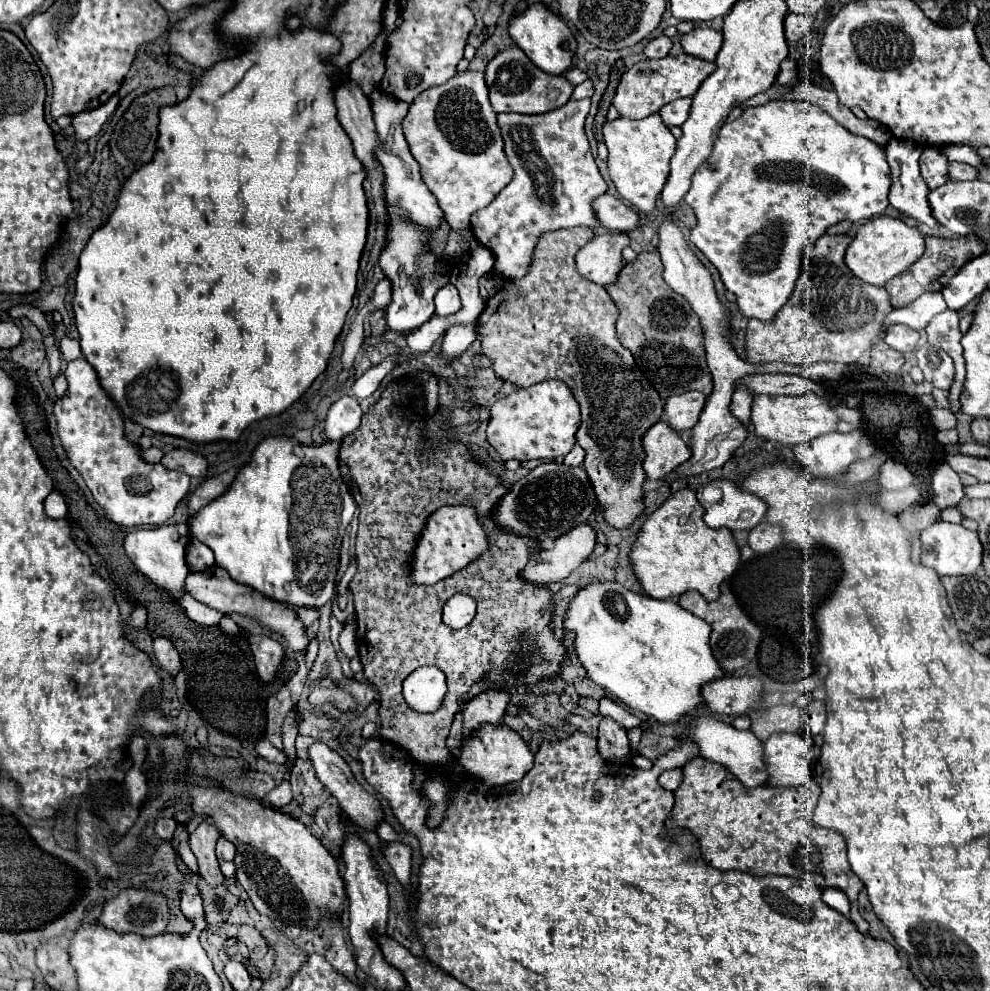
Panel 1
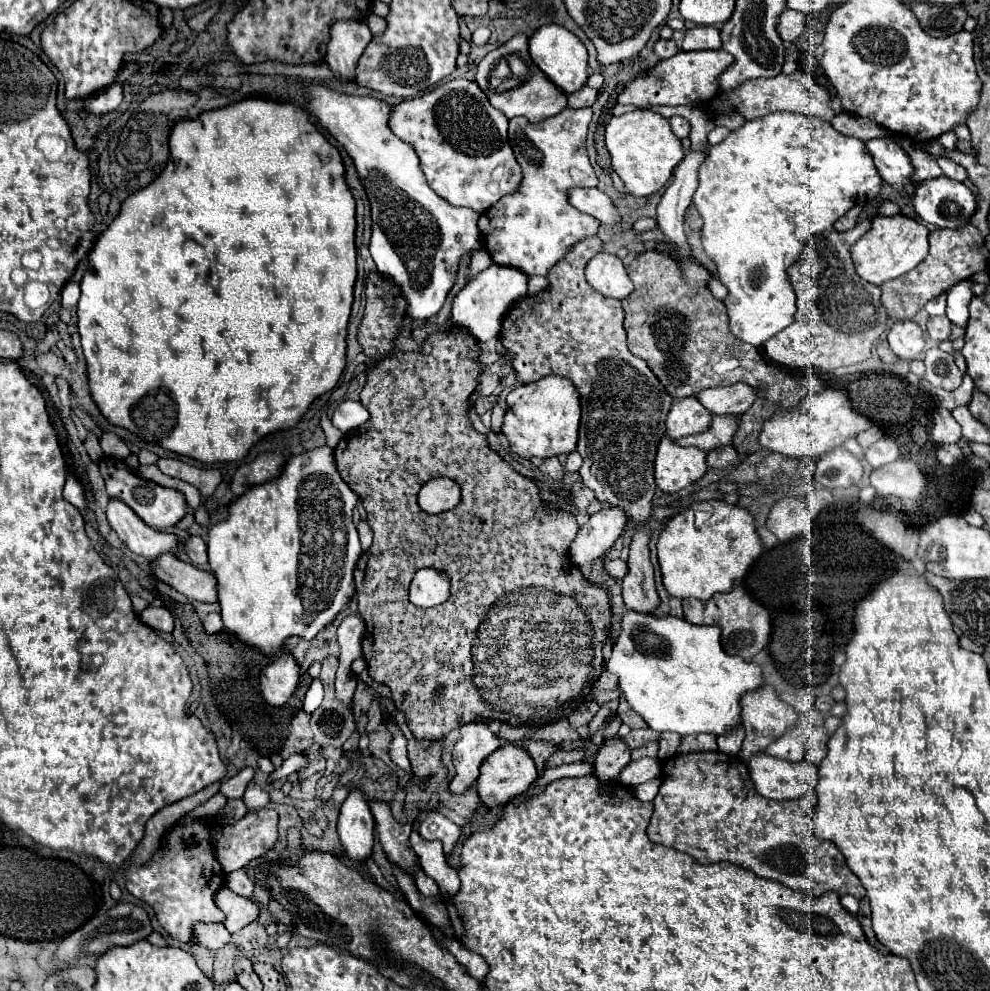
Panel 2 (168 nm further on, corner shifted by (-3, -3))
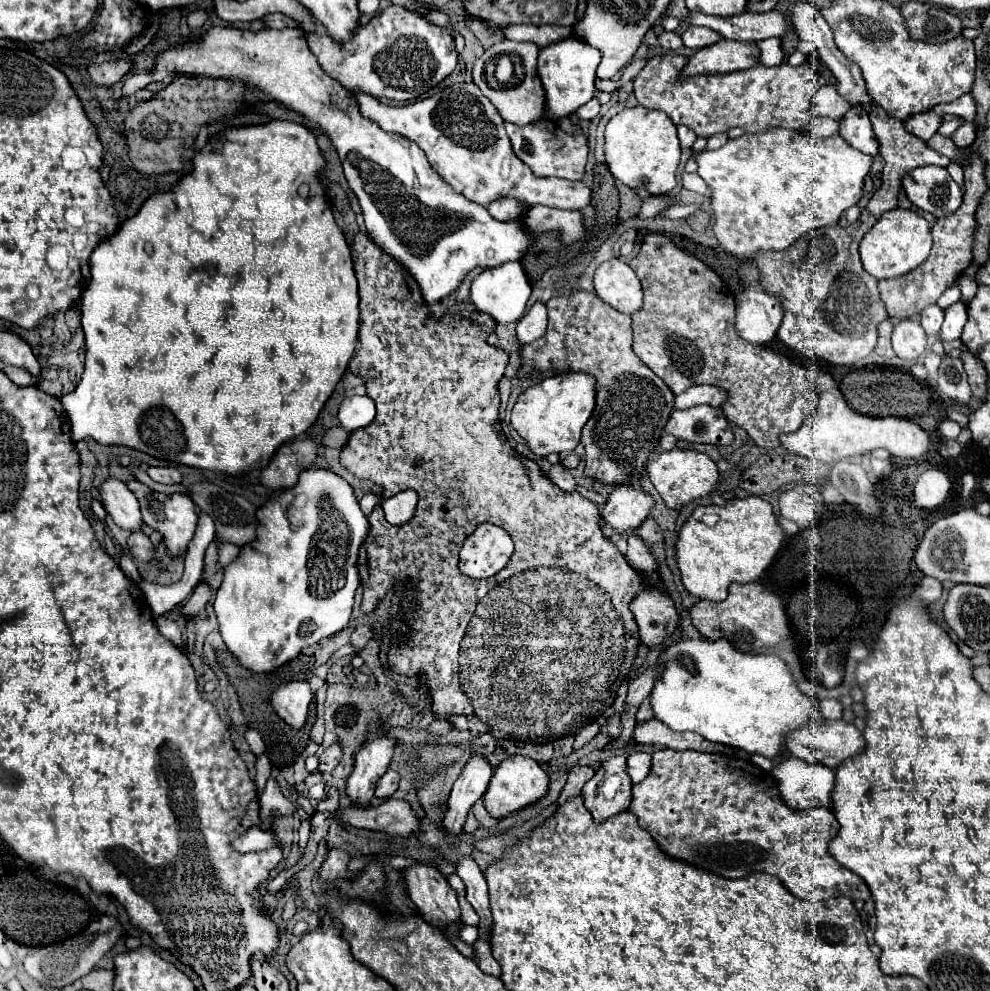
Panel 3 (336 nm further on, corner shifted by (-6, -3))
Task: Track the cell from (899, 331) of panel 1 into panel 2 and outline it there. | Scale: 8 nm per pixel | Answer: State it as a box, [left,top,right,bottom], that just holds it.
[888,321,924,361]

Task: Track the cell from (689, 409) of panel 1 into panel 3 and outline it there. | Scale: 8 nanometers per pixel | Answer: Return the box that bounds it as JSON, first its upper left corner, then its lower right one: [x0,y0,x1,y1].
[665,405,733,443]

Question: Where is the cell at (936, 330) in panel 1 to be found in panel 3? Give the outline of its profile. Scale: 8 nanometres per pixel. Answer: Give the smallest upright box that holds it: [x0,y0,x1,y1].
[921,305,943,337]

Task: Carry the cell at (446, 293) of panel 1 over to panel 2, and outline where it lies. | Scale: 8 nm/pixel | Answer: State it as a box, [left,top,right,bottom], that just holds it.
[452,263,528,341]

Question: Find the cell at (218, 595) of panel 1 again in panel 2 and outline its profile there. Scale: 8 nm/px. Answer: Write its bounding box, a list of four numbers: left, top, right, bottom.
[150,553,216,603]

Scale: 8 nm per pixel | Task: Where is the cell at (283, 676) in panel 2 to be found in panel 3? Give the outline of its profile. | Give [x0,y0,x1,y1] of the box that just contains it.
[271,681,313,727]

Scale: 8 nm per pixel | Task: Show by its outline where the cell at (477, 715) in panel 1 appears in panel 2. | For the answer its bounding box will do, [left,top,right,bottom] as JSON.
[450,721,502,795]

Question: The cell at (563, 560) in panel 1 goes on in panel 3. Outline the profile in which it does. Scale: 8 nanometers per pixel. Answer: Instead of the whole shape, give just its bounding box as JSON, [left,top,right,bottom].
[603,485,653,535]

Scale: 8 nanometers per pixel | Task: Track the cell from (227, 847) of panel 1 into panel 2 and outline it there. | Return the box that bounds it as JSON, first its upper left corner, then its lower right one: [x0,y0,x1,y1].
[216,809,278,873]

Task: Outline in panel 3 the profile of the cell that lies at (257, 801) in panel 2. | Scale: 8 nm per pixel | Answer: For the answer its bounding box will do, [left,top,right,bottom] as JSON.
[253,755,271,797]

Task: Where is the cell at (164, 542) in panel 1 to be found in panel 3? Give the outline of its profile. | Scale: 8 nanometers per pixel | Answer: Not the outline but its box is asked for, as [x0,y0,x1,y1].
[101,477,143,533]

